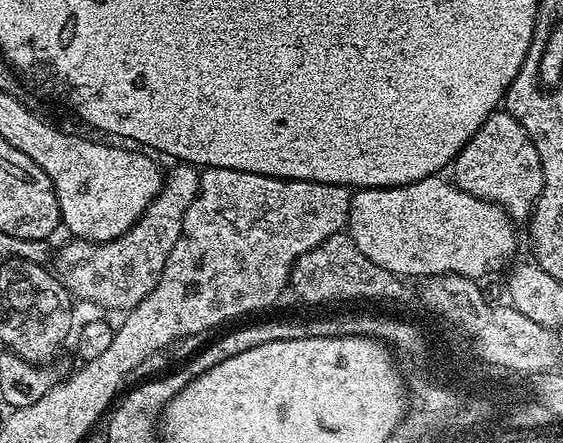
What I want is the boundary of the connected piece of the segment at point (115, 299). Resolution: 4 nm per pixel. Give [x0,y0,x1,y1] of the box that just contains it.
[54,163,201,311]

